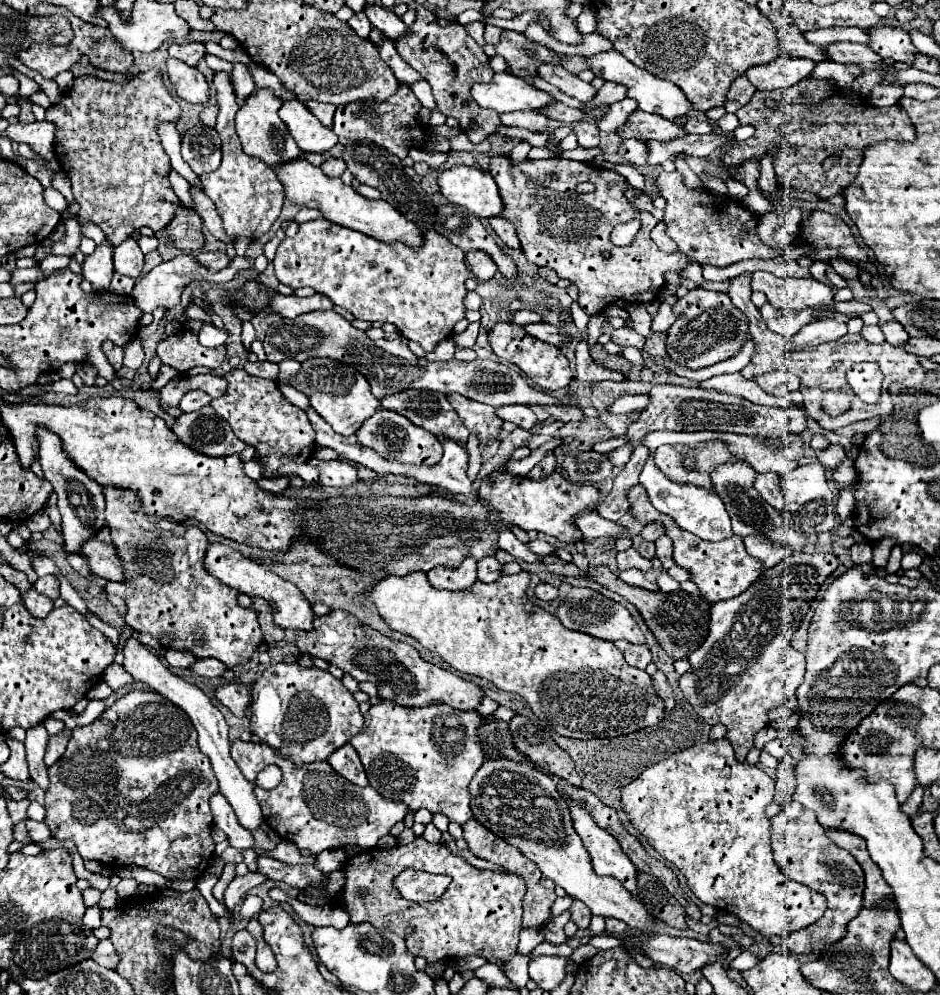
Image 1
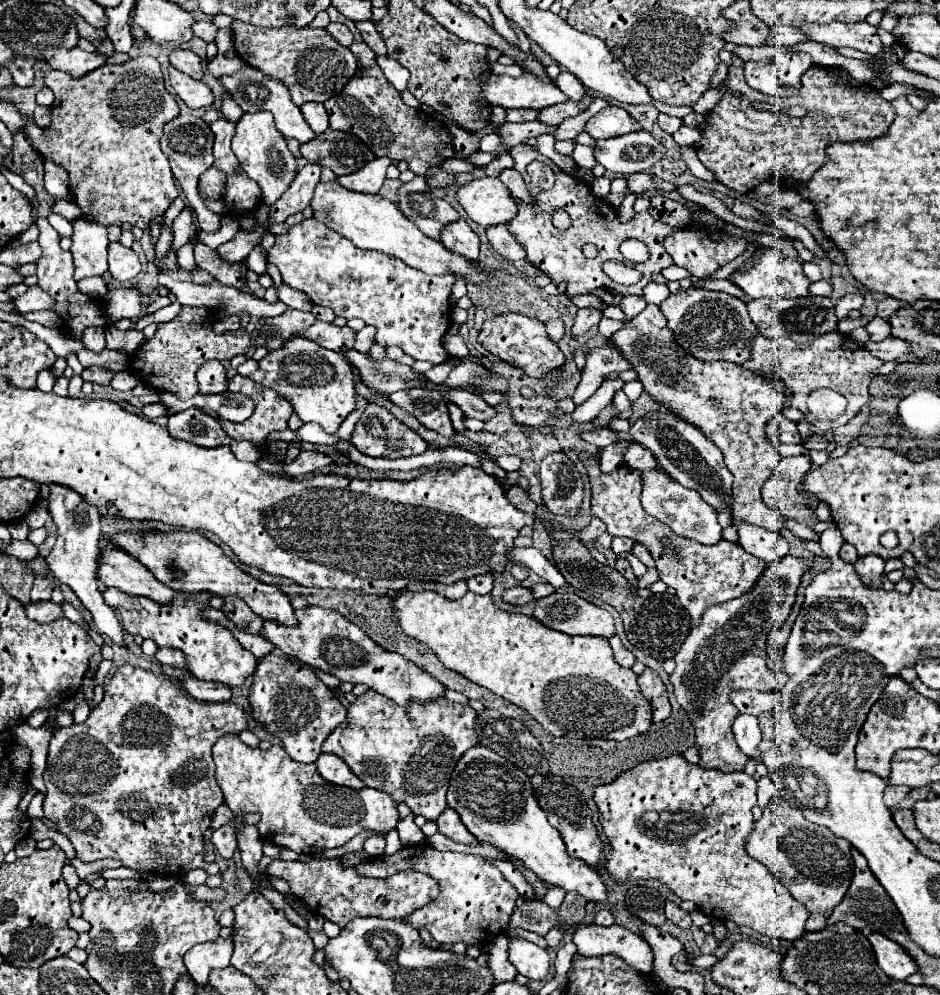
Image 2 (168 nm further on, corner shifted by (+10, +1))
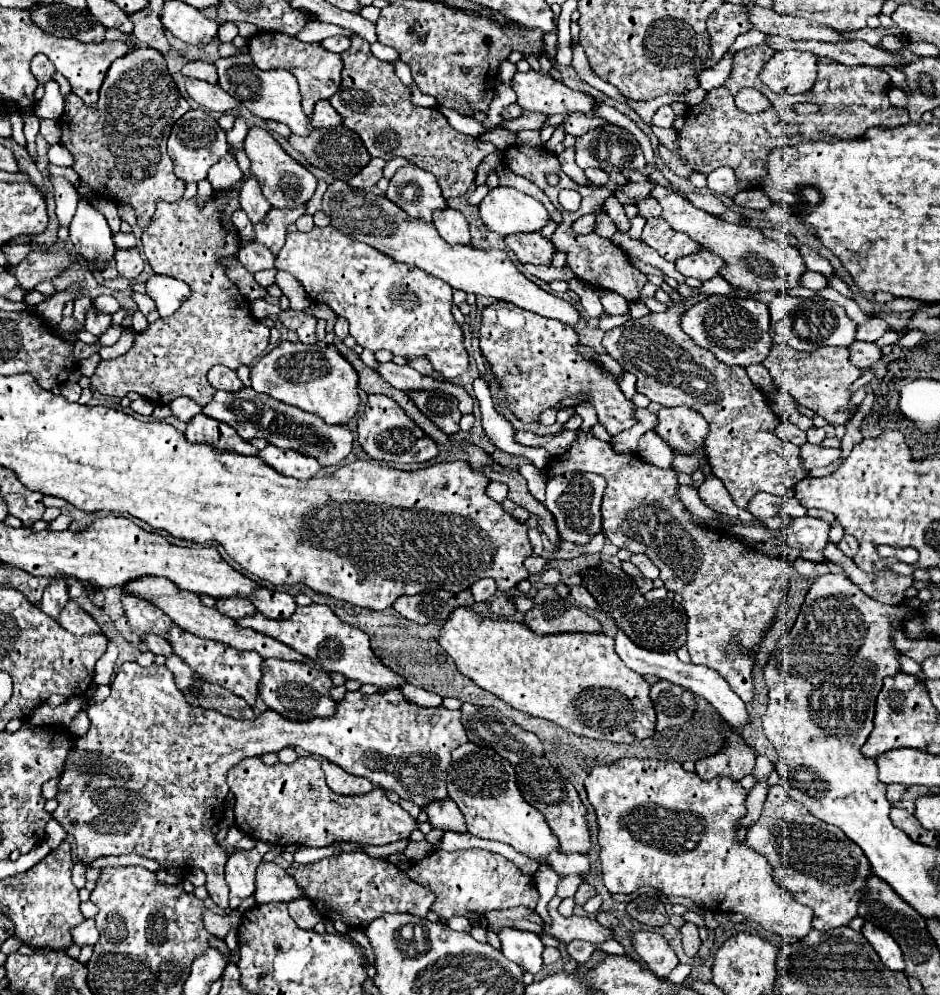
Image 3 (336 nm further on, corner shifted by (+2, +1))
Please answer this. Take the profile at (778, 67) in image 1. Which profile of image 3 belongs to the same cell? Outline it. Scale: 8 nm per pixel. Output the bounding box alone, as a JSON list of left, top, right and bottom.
[761,51,817,93]

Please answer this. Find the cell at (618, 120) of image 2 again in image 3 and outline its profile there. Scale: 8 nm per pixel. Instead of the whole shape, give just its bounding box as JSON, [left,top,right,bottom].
[563,113,605,135]

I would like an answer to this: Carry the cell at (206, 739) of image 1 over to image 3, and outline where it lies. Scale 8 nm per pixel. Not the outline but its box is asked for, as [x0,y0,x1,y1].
[255,863,305,903]

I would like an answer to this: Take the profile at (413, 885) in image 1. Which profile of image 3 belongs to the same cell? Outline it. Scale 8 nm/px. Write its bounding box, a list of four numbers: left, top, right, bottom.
[287,853,435,929]

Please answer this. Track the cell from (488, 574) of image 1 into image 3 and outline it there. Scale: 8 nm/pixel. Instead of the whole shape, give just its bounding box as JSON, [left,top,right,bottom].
[471,579,497,601]

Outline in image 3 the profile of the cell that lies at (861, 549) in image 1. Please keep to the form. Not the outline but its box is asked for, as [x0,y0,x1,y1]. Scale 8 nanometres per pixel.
[837,535,859,557]

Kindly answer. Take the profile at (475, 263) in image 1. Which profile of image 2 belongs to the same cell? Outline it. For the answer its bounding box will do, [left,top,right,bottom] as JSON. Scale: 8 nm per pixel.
[441,219,479,263]

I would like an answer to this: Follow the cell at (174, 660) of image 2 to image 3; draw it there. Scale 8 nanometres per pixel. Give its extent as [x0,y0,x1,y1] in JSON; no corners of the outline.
[139,635,173,657]

